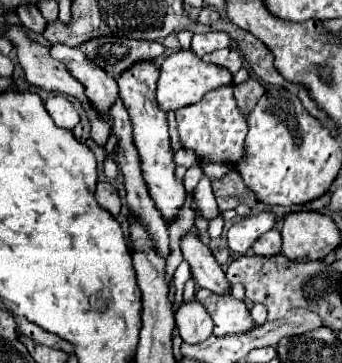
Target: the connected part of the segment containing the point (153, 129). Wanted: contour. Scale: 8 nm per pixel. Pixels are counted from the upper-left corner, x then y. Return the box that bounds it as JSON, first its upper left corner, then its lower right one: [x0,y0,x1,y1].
[117,61,185,221]

